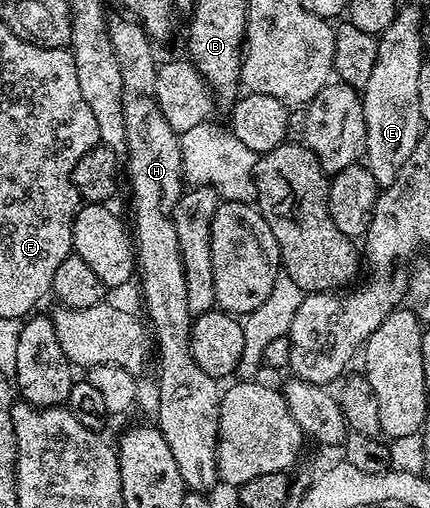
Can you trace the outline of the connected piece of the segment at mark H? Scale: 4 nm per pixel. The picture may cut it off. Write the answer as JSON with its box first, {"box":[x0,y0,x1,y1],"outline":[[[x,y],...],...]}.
{"box":[107,16,221,492],"outline":[[[123,16],[127,18],[112,17],[107,23],[107,31],[111,37],[113,48],[119,57],[119,67],[121,68],[121,80],[123,81],[123,96],[122,104],[125,112],[125,130],[127,132],[127,153],[126,157],[130,161],[125,164],[125,178],[131,181],[131,210],[135,213],[135,230],[133,226],[133,246],[137,251],[137,274],[141,279],[141,306],[145,311],[147,310],[146,321],[151,321],[150,329],[153,331],[154,339],[157,341],[157,350],[159,346],[159,422],[157,421],[157,429],[165,436],[165,440],[169,444],[169,450],[173,452],[173,460],[177,460],[177,468],[181,468],[181,476],[183,477],[186,489],[191,492],[211,492],[214,488],[215,482],[220,481],[219,477],[219,399],[221,397],[221,386],[214,378],[210,378],[205,372],[201,372],[201,368],[197,364],[197,360],[193,360],[193,352],[191,351],[191,323],[193,315],[189,312],[189,306],[185,304],[185,276],[183,275],[183,265],[181,264],[181,252],[179,251],[179,241],[177,240],[177,228],[173,224],[171,214],[177,208],[179,197],[183,195],[185,189],[185,171],[183,168],[183,161],[181,160],[181,152],[179,151],[179,135],[175,133],[173,128],[169,128],[169,124],[165,120],[165,116],[159,107],[159,101],[155,98],[157,96],[157,61],[151,55],[151,45],[153,39],[146,30],[143,29],[143,23],[131,16]]]}

